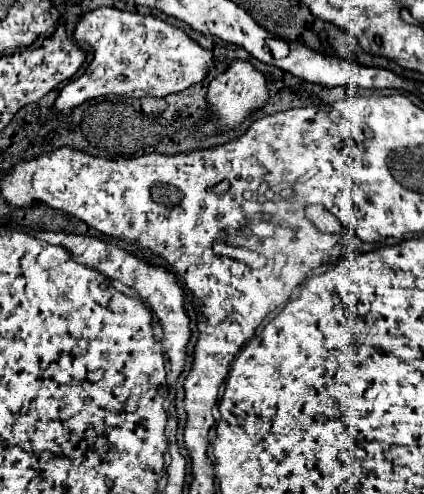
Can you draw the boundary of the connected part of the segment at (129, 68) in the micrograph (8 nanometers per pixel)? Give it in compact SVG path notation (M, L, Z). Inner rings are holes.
M116 8L92 10L78 22L74 38L78 42L88 42L94 48L94 60L86 68L84 76L62 88L54 104L54 110L62 114L72 112L72 108L90 98L108 94L164 98L202 82L212 66L212 52L204 50L182 28L172 26L156 16L142 16L138 12Z

